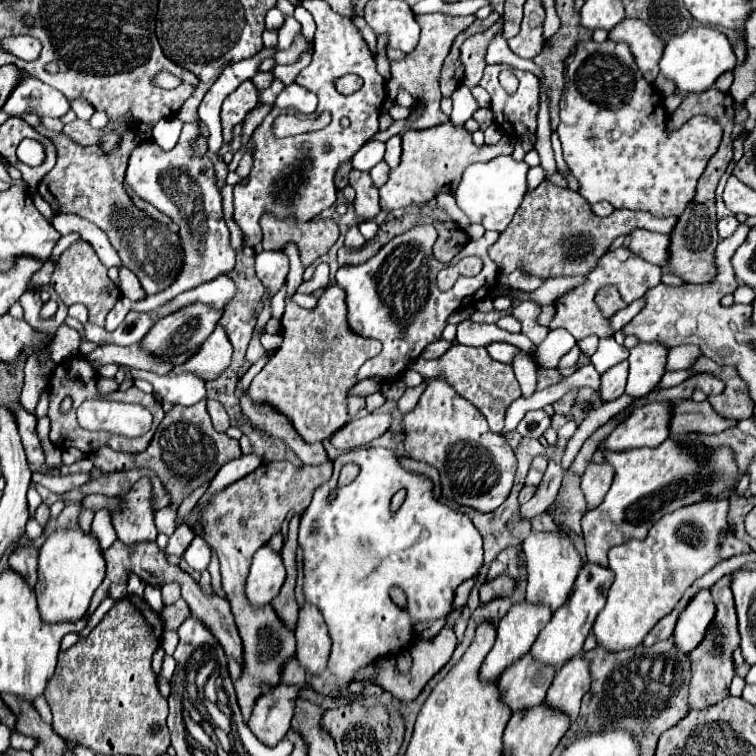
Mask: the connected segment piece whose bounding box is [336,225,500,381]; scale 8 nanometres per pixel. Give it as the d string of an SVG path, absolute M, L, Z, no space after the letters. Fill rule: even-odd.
M418 225L418 227L412 227L412 229L408 229L408 231L406 231L406 233L402 233L402 235L398 235L398 237L394 237L394 239L392 239L392 241L388 241L388 243L386 243L386 245L384 245L384 247L382 247L382 249L380 249L380 251L378 251L378 253L376 253L376 255L374 255L374 257L370 257L370 259L368 259L368 261L366 261L366 263L362 263L362 265L342 265L342 267L338 267L338 271L336 271L336 283L338 283L338 285L342 285L342 287L344 287L344 291L346 291L346 303L348 303L348 323L350 323L350 327L352 327L352 329L354 329L354 331L356 331L356 333L358 333L358 335L364 335L364 337L374 337L374 339L380 339L380 341L382 341L382 345L384 345L384 347L382 347L382 351L380 351L380 353L378 353L378 355L376 355L376 357L372 357L372 359L370 359L370 363L364 363L364 365L362 365L362 367L360 367L360 371L358 371L358 379L360 379L360 381L362 381L362 379L368 379L368 377L380 377L380 379L394 379L394 377L398 377L398 375L400 375L400 373L404 373L404 371L406 371L406 367L408 367L408 359L418 359L418 357L420 357L420 353L422 353L422 351L424 351L424 347L426 347L426 345L430 345L430 343L434 343L434 341L438 341L438 339L440 339L440 335L442 335L442 331L444 331L444 327L446 327L446 319L448 319L448 315L450 315L450 313L452 313L452 311L456 311L456 309L460 309L460 307L466 307L466 305L468 305L468 303L470 303L470 305L472 305L472 301L474 301L474 295L476 295L476 301L480 301L480 299L484 299L484 297L488 297L488 295L490 295L490 293L492 293L492 291L494 291L494 287L496 287L496 283L498 283L498 265L496 265L496 263L494 263L494 261L492 261L492 259L490 259L490 257L488 257L488 247L490 247L490 245L492 245L492 243L496 243L496 241L498 241L498 237L500 237L500 235L498 235L498 233L488 233L488 231L486 231L486 235L484 235L484 237L482 237L482 239L478 239L478 241L476 241L476 243L474 243L474 241L472 241L472 243L470 243L470 255L480 255L480 257L482 257L482 259L484 259L484 269L482 269L482 271L480 271L480 275L476 275L476 277L470 277L470 279L460 279L460 281L458 281L458 283L456 283L456 285L454 285L454 287L452 287L452 289L448 289L448 291L440 291L440 289L438 289L438 287L436 287L436 275L438 275L438 271L440 271L440 269L442 269L442 263L440 263L440 261L438 261L438 259L436 259L436 257L434 257L434 255L432 255L432 241L436 241L436 229L434 229L434 225ZM430 315L432 315L432 319L440 319L440 329L442 329L442 331L440 331L440 333L424 333L424 321L428 321L428 317L430 317Z

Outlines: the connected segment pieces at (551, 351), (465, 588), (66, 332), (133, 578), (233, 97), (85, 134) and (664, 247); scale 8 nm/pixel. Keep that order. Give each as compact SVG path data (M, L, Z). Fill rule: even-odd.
M554 329L548 337L538 345L534 361L544 369L556 369L560 359L576 345L576 339L566 329Z
M468 579L468 581L464 581L464 583L456 589L450 611L456 611L456 609L460 609L460 607L466 603L466 599L468 599L468 595L470 595L470 589L472 589L472 583L474 583L474 579Z
M63 323L48 346L48 355L56 365L60 365L78 353L81 341L78 332Z
M134 573L129 574L128 584L126 585L126 587L128 587L129 595L137 595L137 596L142 597L145 586L146 584L142 583L142 581L140 581L140 578L136 574Z
M244 81L234 93L226 97L226 101L222 103L222 111L220 111L224 141L232 139L234 125L244 121L246 113L256 105L254 101L256 101L256 85L252 81Z
M74 119L66 125L66 135L70 135L78 145L98 145L102 141L103 133L100 129L92 129L88 121Z
M632 231L630 233L632 243L630 249L642 257L648 263L654 263L658 267L666 267L668 265L668 257L670 257L670 237L668 235L660 235L660 233L652 233L652 231Z

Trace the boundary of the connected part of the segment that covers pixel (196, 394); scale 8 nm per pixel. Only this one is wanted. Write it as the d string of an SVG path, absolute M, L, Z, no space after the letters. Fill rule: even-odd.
M120 365L120 370L125 374L130 374L134 379L150 381L154 385L154 395L160 397L160 401L180 403L180 405L194 405L194 403L198 403L206 397L204 381L198 375L192 375L192 373L160 377L156 373L124 367L124 365Z

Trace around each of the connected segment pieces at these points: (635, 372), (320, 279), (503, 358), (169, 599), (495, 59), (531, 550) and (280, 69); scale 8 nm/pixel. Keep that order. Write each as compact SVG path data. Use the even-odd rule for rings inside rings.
M640 343L630 349L630 375L626 393L632 397L648 395L666 373L668 347L662 343Z
M320 263L320 267L316 267L316 271L314 271L314 277L298 287L298 293L314 293L318 289L326 289L328 283L330 283L328 265L326 263Z
M490 343L486 351L494 361L500 361L500 363L512 363L512 359L520 353L518 347L508 345L508 343Z
M168 583L161 587L161 593L163 593L164 606L172 605L180 599L180 587L178 583Z
M498 31L494 35L494 39L488 45L488 55L486 55L486 63L494 65L494 63L506 63L514 69L526 69L528 61L520 59L518 55L512 53L512 49L508 47L508 41L502 37L502 31Z
M562 529L558 533L532 531L522 541L522 549L526 555L526 569L528 569L528 595L526 595L526 599L530 603L548 605L550 609L556 611L562 603L566 603L566 599L572 591L574 579L584 565L582 555L574 547L574 541L566 533L562 533Z
M312 49L304 51L304 53L300 55L300 59L298 59L296 63L292 63L292 65L278 65L278 67L274 69L274 77L278 77L284 85L294 83L296 75L310 63L310 57L312 57Z

